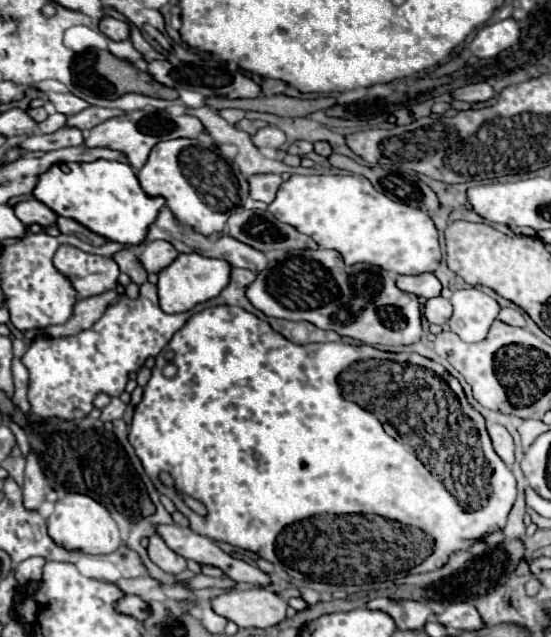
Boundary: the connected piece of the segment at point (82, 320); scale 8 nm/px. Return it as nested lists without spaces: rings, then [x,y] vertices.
[[[114,289],[104,291],[100,295],[94,295],[94,297],[88,297],[88,299],[80,299],[80,301],[74,303],[72,317],[64,325],[50,325],[50,327],[42,329],[42,333],[48,335],[48,337],[76,335],[78,331],[84,331],[86,327],[92,327],[102,317],[106,307],[110,303],[114,303],[114,299],[118,299],[118,293]]]

